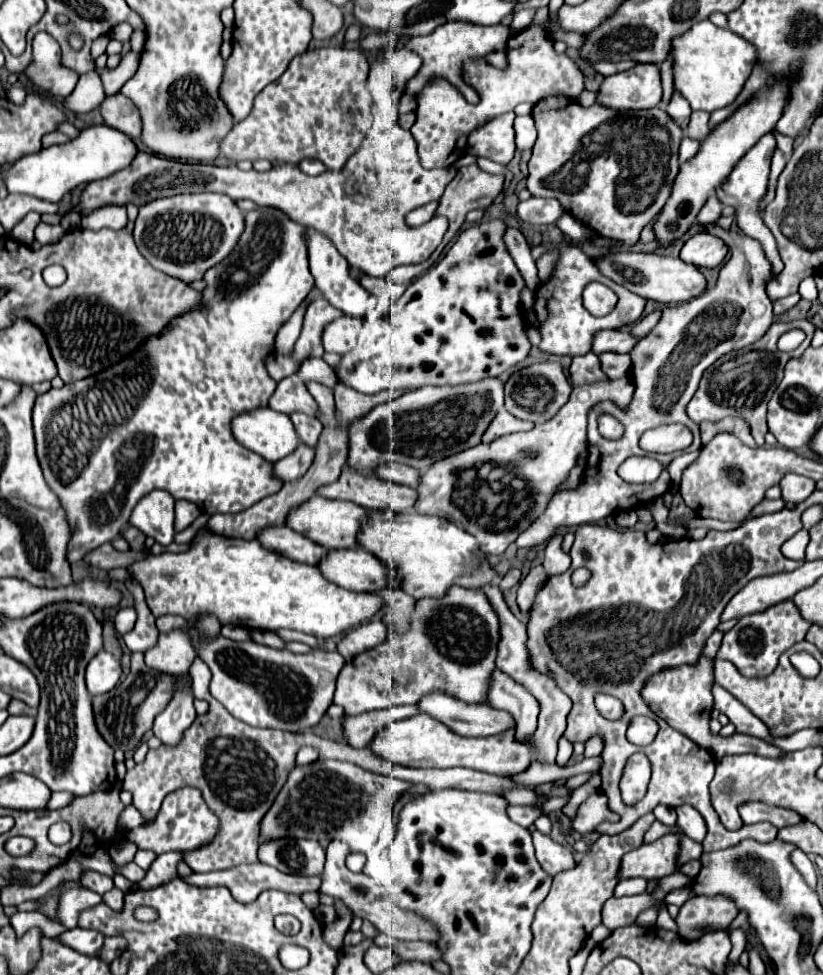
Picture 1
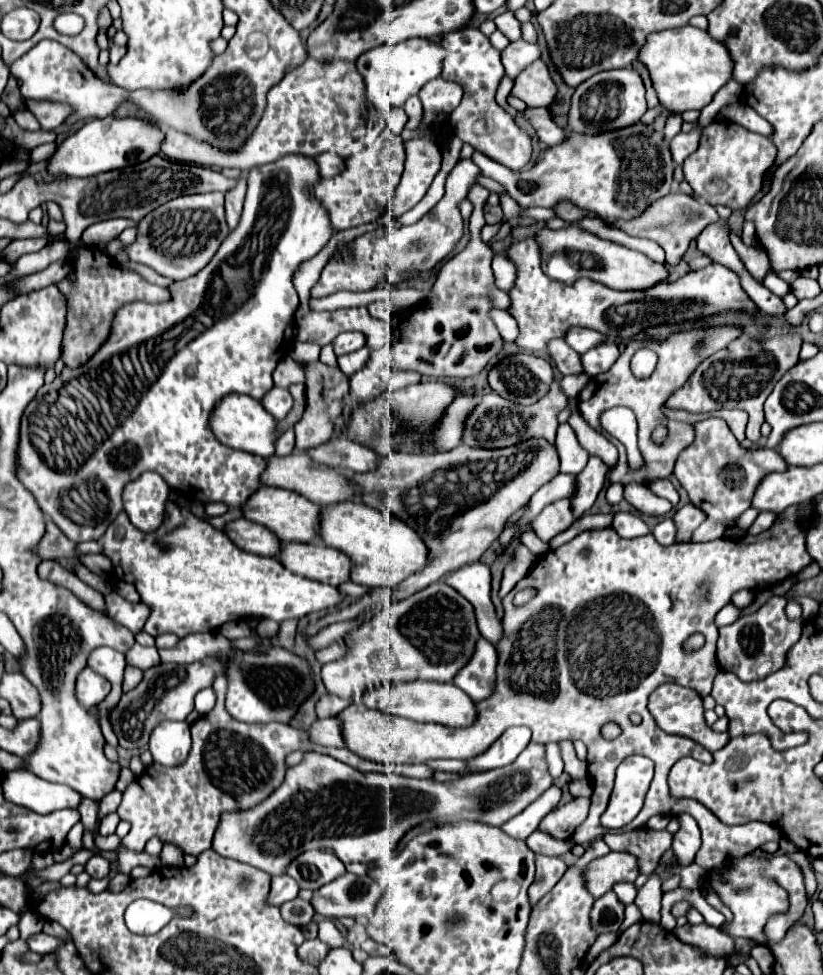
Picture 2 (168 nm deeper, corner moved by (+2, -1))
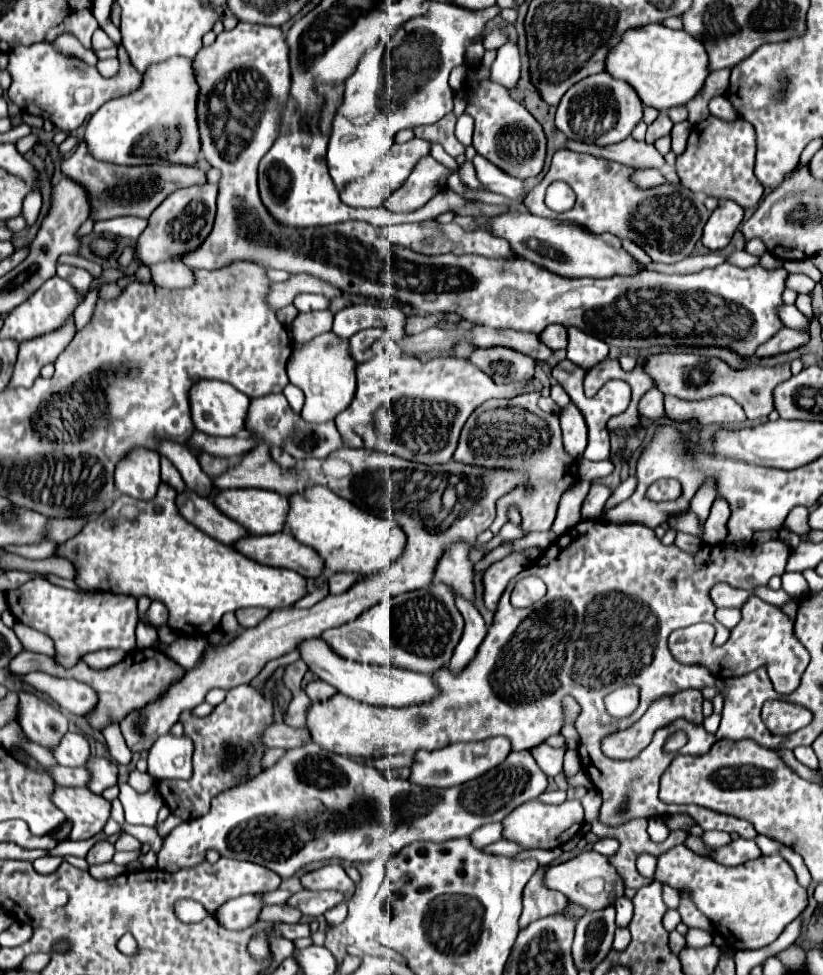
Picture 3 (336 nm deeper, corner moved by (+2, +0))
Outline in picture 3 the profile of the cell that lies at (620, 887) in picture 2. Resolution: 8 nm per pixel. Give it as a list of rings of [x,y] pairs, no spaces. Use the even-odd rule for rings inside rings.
[[[621,896],[617,902],[615,902],[615,910],[617,910],[617,926],[619,928],[627,928],[631,918],[633,918],[633,902],[625,896]]]

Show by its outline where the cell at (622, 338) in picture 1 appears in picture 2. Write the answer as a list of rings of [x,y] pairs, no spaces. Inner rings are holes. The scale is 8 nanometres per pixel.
[[[573,327],[573,331],[569,331],[569,335],[565,337],[565,341],[575,349],[579,351],[581,355],[601,343],[605,343],[609,337],[599,333],[599,331],[589,331],[589,329],[583,329],[583,327]]]

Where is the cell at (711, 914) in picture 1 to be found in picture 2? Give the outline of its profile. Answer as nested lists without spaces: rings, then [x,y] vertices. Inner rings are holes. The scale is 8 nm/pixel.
[[[699,923],[699,925],[683,925],[683,927],[675,927],[673,933],[685,941],[685,943],[693,943],[695,947],[705,947],[705,951],[709,951],[709,955],[731,955],[735,953],[733,947],[733,939],[723,935],[717,927],[711,927],[707,923]]]

